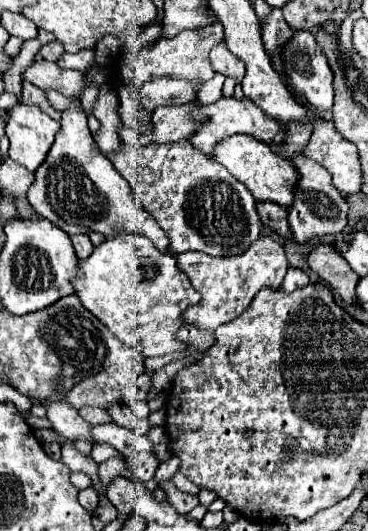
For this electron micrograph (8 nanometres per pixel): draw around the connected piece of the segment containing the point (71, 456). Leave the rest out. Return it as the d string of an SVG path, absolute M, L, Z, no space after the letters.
M65 439L63 443L63 455L61 461L71 469L71 471L85 471L85 475L91 477L91 485L93 489L99 493L101 483L99 483L99 465L95 463L95 459L91 455L83 455L73 441Z

